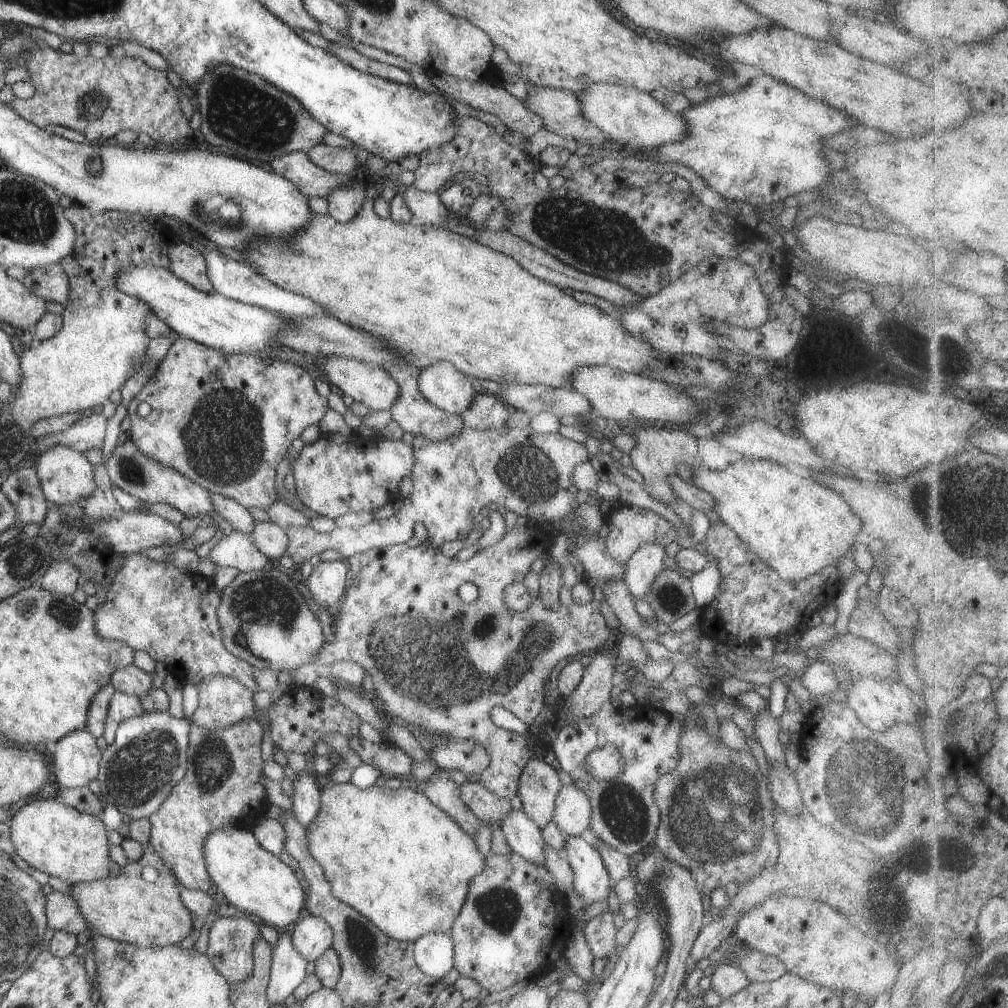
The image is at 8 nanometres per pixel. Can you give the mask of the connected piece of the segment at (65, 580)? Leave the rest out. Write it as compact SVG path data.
M52 560L41 575L40 587L58 595L71 595L77 586L78 570L70 560Z

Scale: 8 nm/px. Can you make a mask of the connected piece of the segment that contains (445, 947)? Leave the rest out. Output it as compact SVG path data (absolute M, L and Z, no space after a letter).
M427 933L412 943L414 963L421 972L441 979L453 967L454 942L448 933Z

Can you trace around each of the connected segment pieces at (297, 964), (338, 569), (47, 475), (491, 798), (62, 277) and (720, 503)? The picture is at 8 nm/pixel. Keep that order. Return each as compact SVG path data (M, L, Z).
M288 930L279 932L270 949L270 961L266 999L270 1003L281 1003L306 975L306 960L293 948Z
M344 560L319 561L304 584L316 604L333 614L341 604L349 578L350 573Z
M54 444L46 448L34 458L32 466L38 476L42 493L50 506L68 505L93 492L95 483L92 464L80 452L68 446Z
M465 779L459 786L459 798L482 824L497 826L511 810L508 799L496 797L478 781L469 782Z
M58 262L29 269L20 283L45 301L68 302L68 278Z
M765 459L734 460L721 470L711 470L696 463L692 467L690 482L687 483L710 496L714 501L713 510L721 522L784 581L797 582L825 565L835 565L842 552L848 549L851 531L858 527L858 520L851 521L845 499L833 489L820 486L807 473L790 470Z

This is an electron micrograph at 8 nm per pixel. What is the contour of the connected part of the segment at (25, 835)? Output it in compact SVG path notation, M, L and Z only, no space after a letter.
M34 799L21 805L8 820L10 841L16 854L39 872L73 883L90 883L109 874L107 828L101 819L80 813L55 799Z

